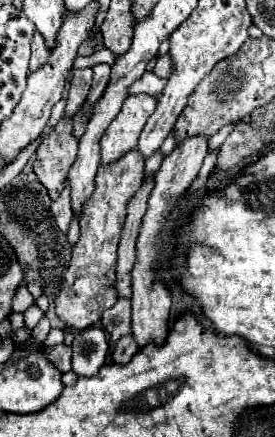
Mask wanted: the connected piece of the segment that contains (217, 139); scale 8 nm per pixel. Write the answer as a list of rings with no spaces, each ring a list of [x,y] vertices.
[[[235,124],[224,126],[208,140],[208,151],[219,150],[227,136],[233,131]]]

